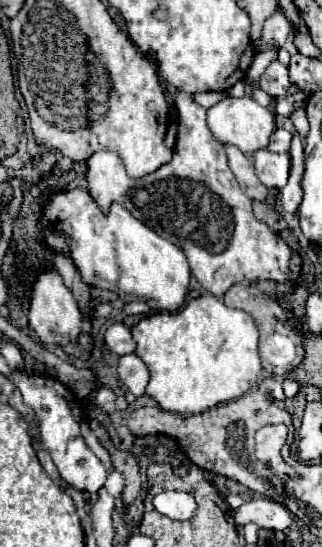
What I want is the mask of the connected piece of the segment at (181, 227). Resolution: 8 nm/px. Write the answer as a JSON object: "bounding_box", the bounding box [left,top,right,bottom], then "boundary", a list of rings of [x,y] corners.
{"bounding_box":[86,91,292,297],"boundary":[[[186,91],[176,93],[176,109],[180,123],[172,161],[142,179],[130,179],[116,153],[98,151],[86,163],[92,199],[104,213],[112,203],[124,205],[160,237],[182,247],[192,275],[204,291],[216,297],[222,297],[230,285],[244,279],[252,283],[262,279],[286,283],[292,249],[278,233],[254,217],[252,199],[242,193],[228,167],[222,143],[212,137],[206,125],[206,109],[196,105],[192,93]]]}

